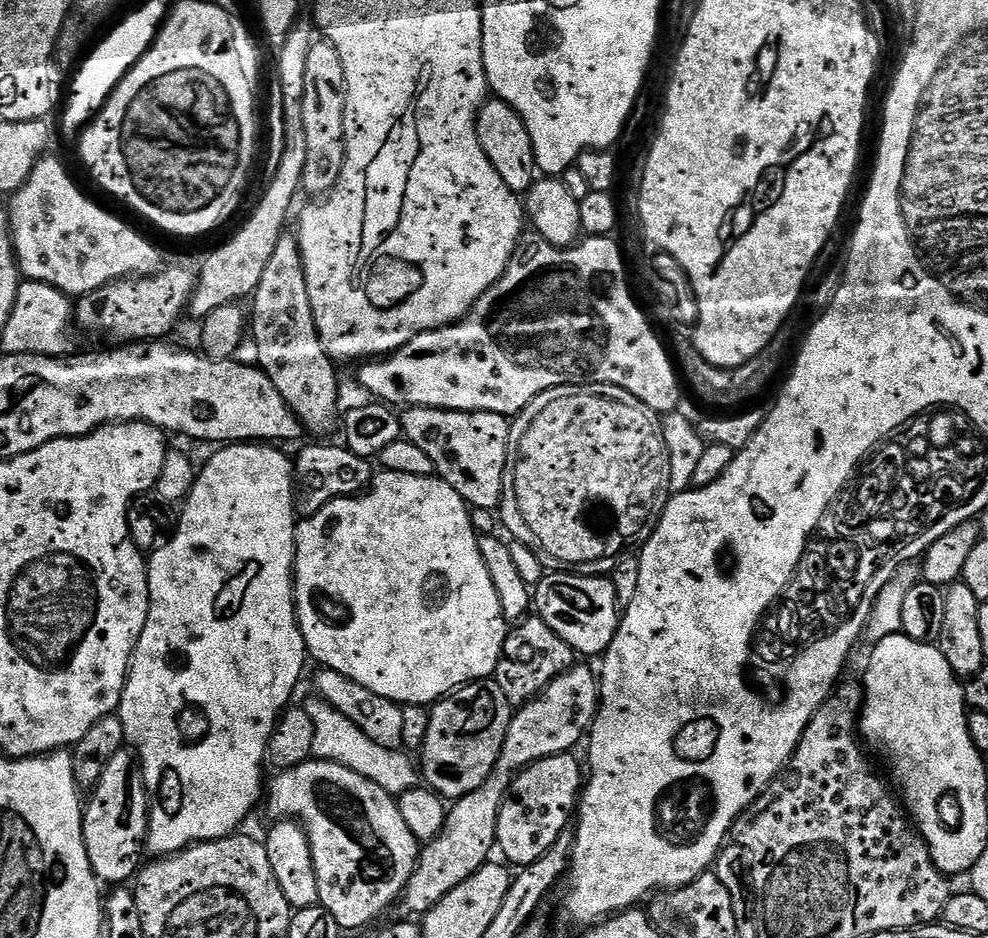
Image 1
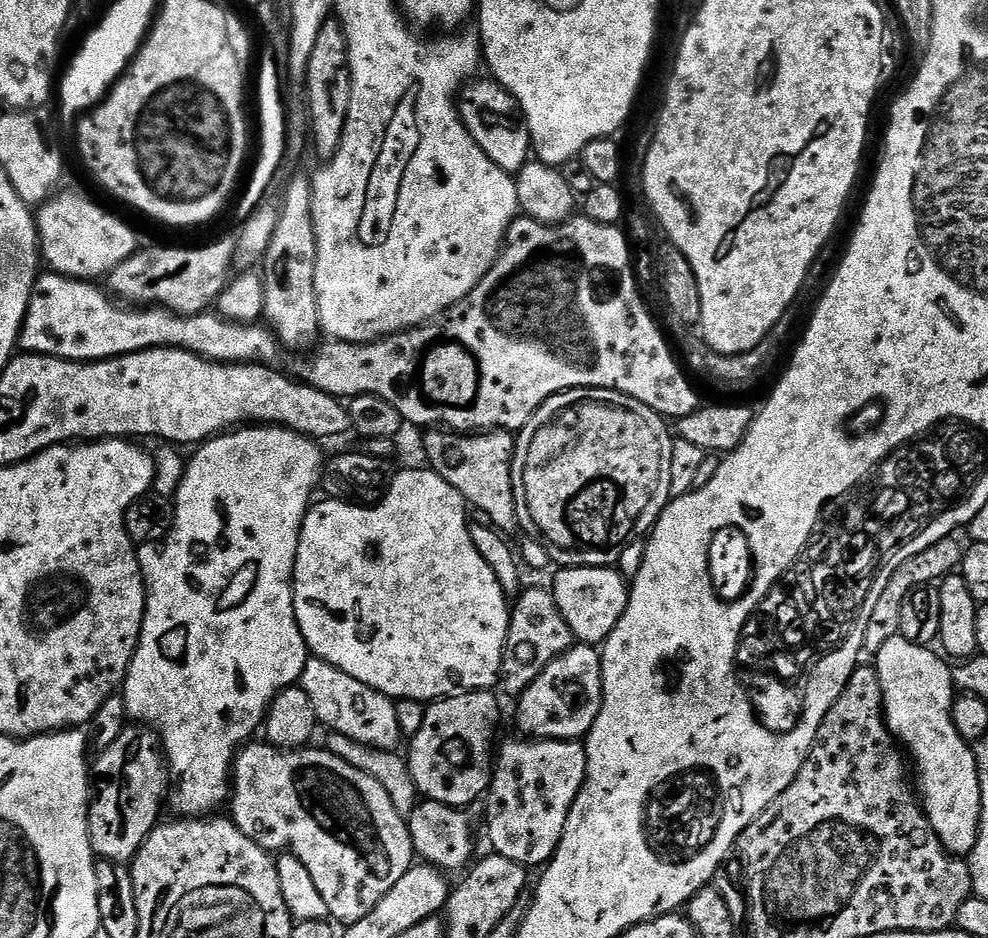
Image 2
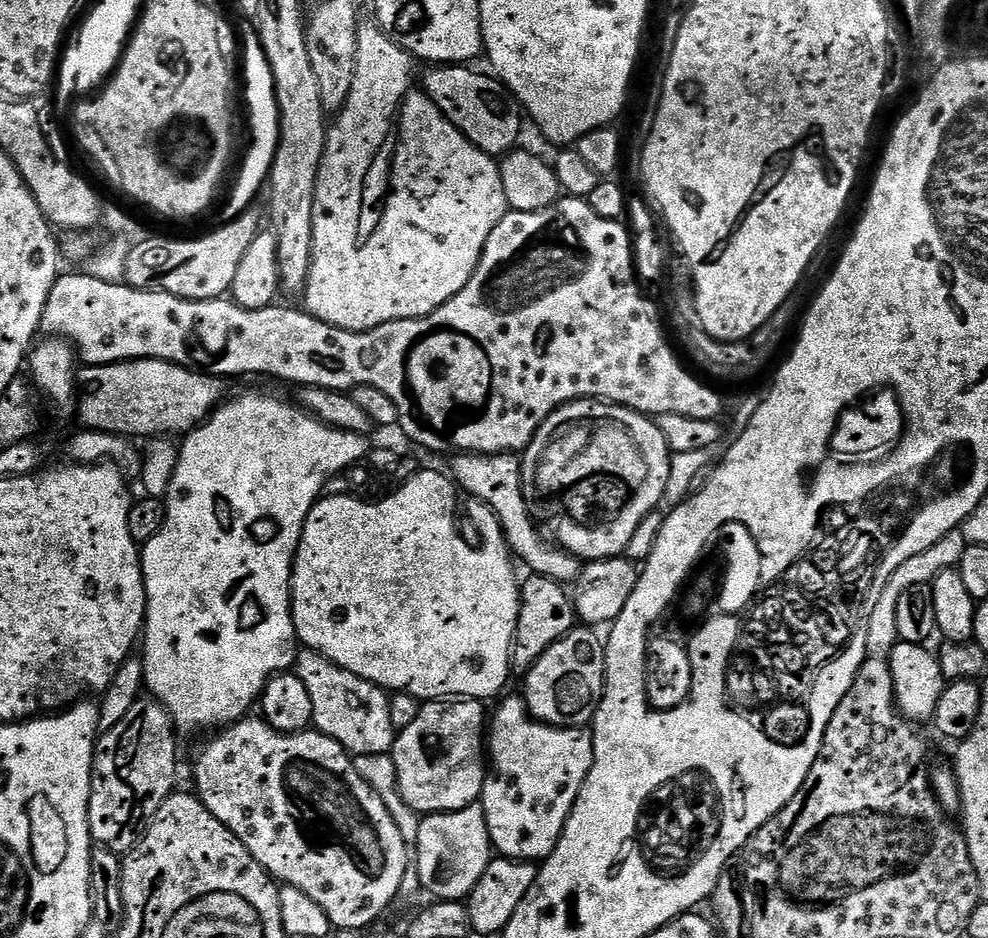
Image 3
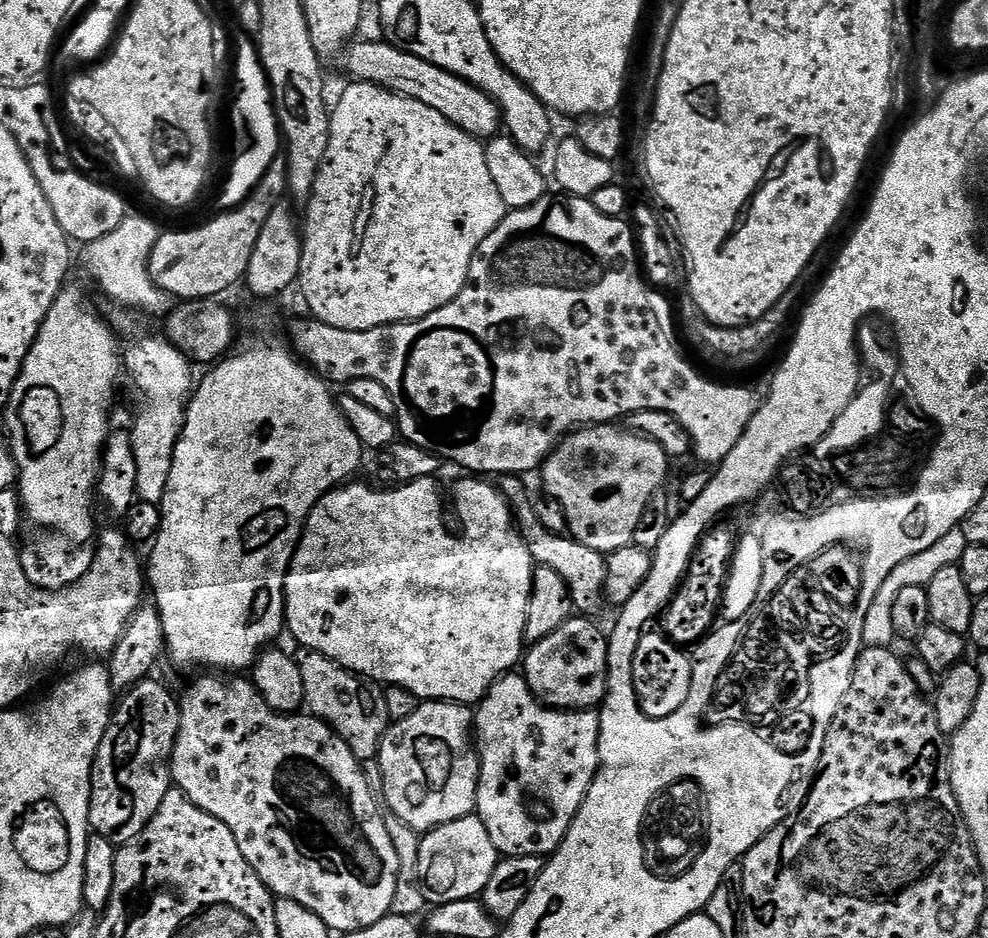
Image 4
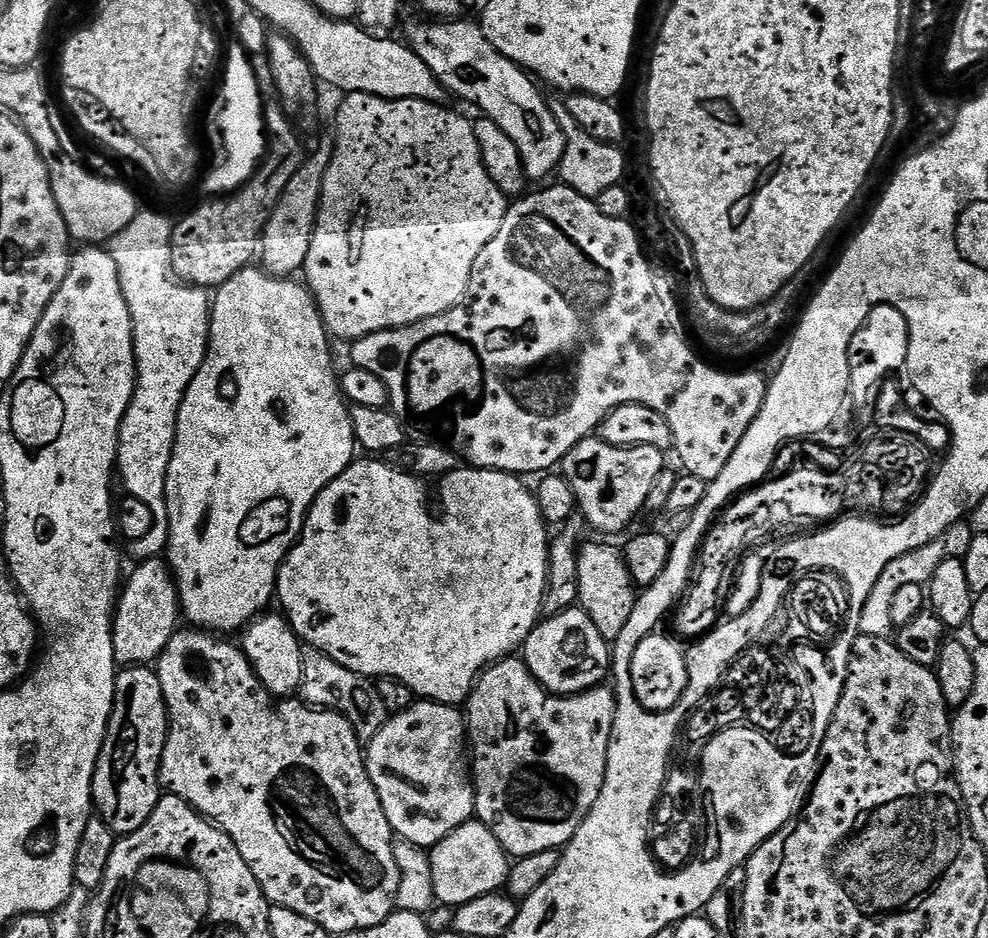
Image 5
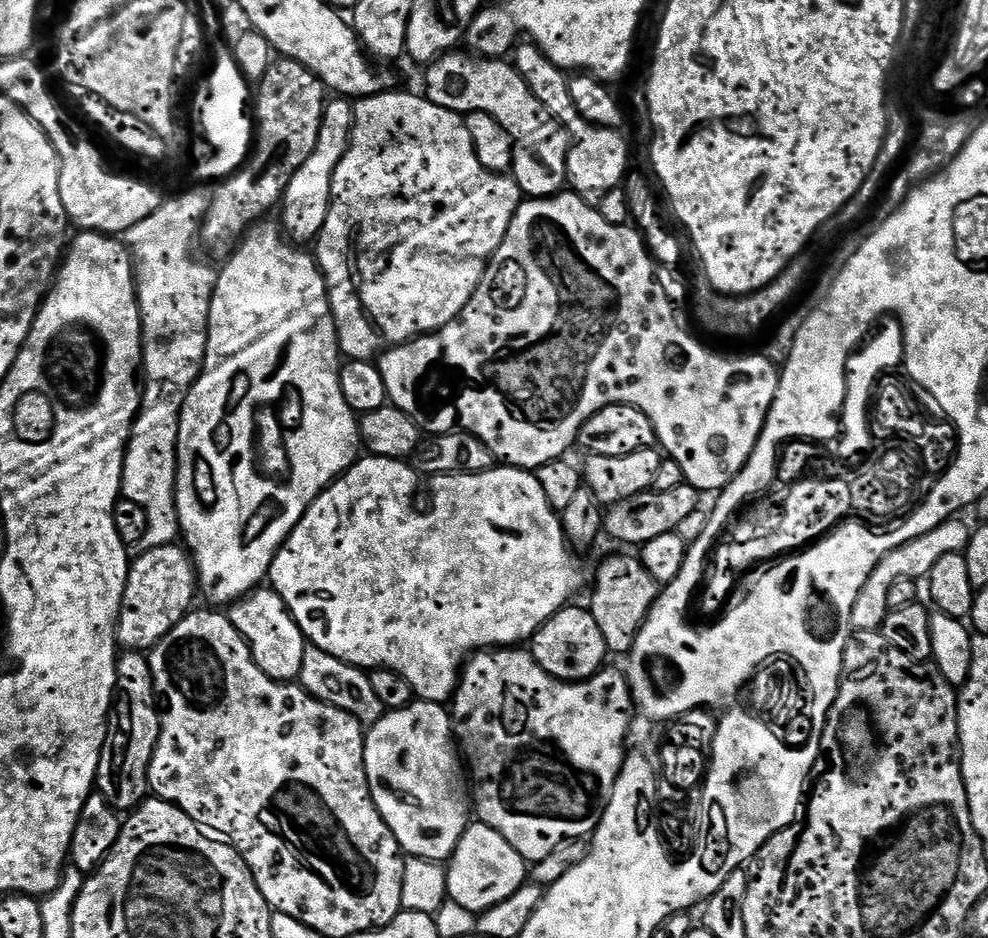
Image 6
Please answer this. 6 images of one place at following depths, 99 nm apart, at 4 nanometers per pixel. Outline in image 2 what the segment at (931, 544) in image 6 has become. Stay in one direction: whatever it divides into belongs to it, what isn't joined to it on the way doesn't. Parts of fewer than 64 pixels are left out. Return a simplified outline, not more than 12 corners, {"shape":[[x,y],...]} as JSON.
{"shape":[[950,535],[906,558],[871,613],[862,653],[874,658],[900,635],[912,590],[959,569],[964,548]]}

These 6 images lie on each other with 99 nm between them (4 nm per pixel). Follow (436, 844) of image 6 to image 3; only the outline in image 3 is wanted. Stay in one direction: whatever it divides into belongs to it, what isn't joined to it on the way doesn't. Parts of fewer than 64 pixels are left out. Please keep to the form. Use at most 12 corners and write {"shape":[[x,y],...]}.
{"shape":[[425,703],[391,750],[415,812],[477,803],[485,705]]}

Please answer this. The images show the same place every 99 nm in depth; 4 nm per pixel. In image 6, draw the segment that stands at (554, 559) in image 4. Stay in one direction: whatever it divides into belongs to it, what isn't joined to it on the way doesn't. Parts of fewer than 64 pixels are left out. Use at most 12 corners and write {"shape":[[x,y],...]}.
{"shape":[[635,555],[601,562],[590,611],[609,653],[631,653],[661,591]]}

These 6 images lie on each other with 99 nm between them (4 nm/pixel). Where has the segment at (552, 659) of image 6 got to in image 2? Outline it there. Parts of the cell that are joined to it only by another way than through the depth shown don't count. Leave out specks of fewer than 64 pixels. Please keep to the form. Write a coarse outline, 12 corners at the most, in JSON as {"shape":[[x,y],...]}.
{"shape":[[573,643],[520,697],[534,740],[587,737],[604,697],[601,653]]}

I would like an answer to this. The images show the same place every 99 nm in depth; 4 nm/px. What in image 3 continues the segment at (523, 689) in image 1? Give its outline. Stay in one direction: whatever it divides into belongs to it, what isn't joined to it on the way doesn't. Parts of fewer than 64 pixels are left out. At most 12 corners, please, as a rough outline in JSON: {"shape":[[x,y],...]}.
{"shape":[[520,584],[511,671],[527,674],[578,624],[565,585]]}

